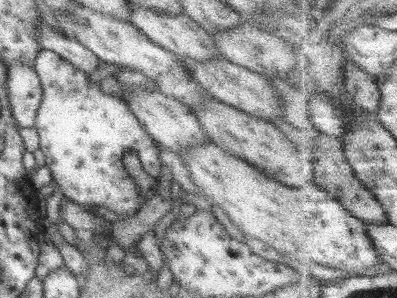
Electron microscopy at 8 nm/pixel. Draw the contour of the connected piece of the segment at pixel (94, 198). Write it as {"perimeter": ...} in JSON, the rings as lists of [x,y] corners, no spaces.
{"perimeter":[[[40,50],[32,66],[39,75],[43,89],[35,128],[40,139],[39,149],[46,156],[46,166],[52,173],[53,181],[60,186],[66,198],[82,205],[85,209],[99,206],[122,216],[130,216],[138,212],[146,201],[140,196],[140,187],[126,171],[122,158],[124,153],[136,151],[144,171],[158,179],[163,164],[160,161],[158,149],[152,143],[152,136],[122,98],[102,92],[98,81],[93,76],[76,69],[54,51]]]}

